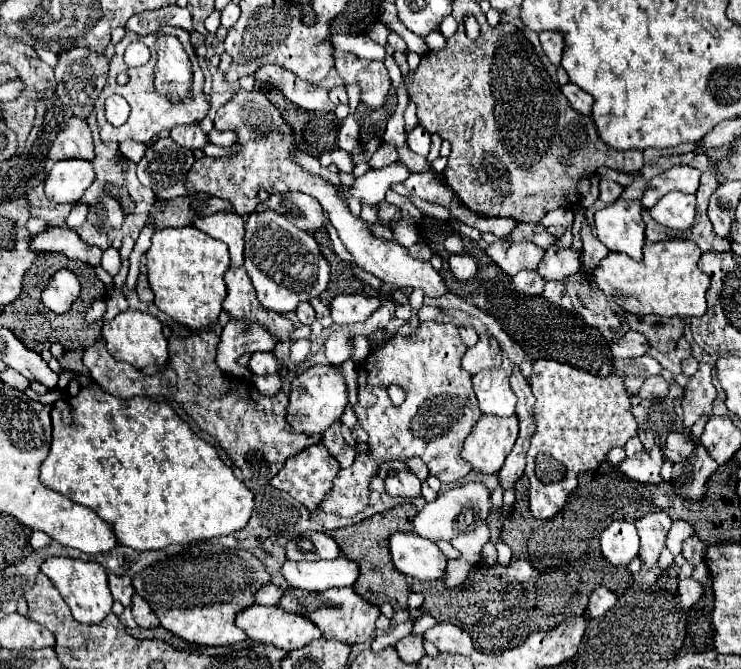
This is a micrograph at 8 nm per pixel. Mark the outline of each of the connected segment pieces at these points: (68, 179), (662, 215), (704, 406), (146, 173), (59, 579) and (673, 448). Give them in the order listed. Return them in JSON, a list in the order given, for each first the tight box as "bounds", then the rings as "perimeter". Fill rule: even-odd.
[{"bounds":[45,161,95,205],"perimeter":[[[59,161],[53,165],[45,179],[45,195],[53,203],[75,205],[85,193],[85,189],[93,183],[93,179],[95,173],[89,161]]]},{"bounds":[649,191,695,229],"perimeter":[[[679,191],[667,193],[657,205],[649,209],[649,215],[667,229],[689,229],[695,221],[695,195],[683,195]]]},{"bounds":[683,363,717,429],"perimeter":[[[699,363],[699,369],[689,383],[685,385],[683,397],[683,427],[691,429],[699,417],[711,417],[711,403],[715,401],[717,391],[711,381],[711,367],[707,363]]]},{"bounds":[137,137,193,193],"perimeter":[[[165,137],[149,145],[137,165],[137,177],[143,187],[159,193],[165,187],[183,181],[193,163],[193,151],[183,149],[171,137]]]},{"bounds":[41,557,113,625],"perimeter":[[[51,557],[41,565],[41,571],[53,581],[65,603],[69,605],[73,617],[79,623],[85,625],[97,625],[105,621],[105,617],[111,613],[113,597],[107,587],[107,573],[101,563],[95,561],[81,561],[81,559],[71,559],[71,557]]]},{"bounds":[663,433,695,463],"perimeter":[[[671,433],[667,437],[667,445],[665,445],[663,451],[665,451],[665,457],[669,461],[677,463],[677,461],[689,457],[691,451],[693,451],[693,447],[695,445],[693,445],[693,441],[691,441],[691,437],[687,433]]]}]

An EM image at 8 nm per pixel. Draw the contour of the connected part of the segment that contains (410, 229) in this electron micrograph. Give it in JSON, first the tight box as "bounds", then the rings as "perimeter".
{"bounds":[393,219,417,247],"perimeter":[[[399,219],[393,223],[393,233],[397,237],[397,241],[403,245],[403,247],[411,247],[417,243],[417,229],[415,225]]]}

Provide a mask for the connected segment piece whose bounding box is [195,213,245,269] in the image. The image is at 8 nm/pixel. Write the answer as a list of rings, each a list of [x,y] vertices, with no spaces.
[[[215,213],[203,219],[195,221],[195,227],[211,235],[213,239],[219,239],[227,243],[229,255],[231,255],[231,267],[243,265],[243,235],[245,235],[245,223],[237,213]]]

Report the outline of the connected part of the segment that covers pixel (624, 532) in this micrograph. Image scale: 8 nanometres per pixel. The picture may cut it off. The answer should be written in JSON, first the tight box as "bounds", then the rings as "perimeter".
{"bounds":[601,521,639,567],"perimeter":[[[613,521],[601,533],[601,553],[607,563],[613,567],[629,565],[633,557],[639,553],[639,537],[637,529],[629,521]]]}

